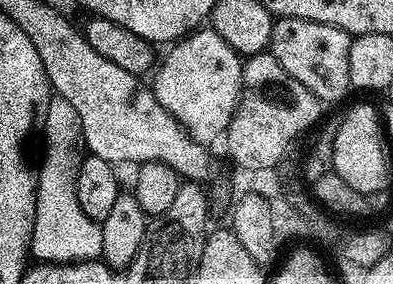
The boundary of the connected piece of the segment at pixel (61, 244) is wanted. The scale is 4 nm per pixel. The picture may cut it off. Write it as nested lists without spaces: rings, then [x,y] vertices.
[[[56,96],[50,97],[45,109],[44,126],[45,147],[41,150],[41,167],[38,165],[35,170],[37,203],[35,204],[33,235],[29,241],[32,257],[41,264],[88,262],[100,259],[101,227],[83,212],[83,208],[79,208],[77,199],[75,159],[83,150],[79,112],[75,112],[75,108],[67,104],[67,100]]]

